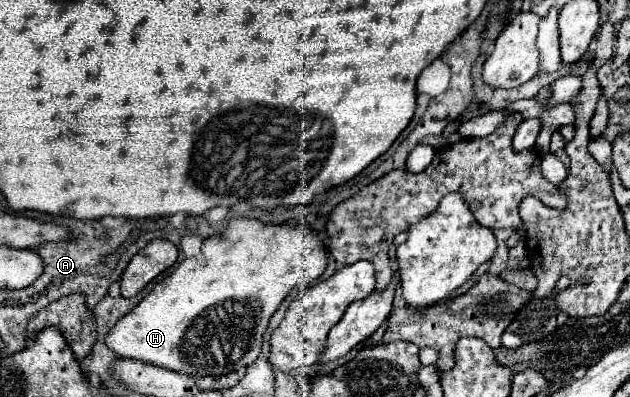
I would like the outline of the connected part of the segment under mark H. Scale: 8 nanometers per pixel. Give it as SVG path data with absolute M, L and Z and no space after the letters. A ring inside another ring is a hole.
M232 218L228 222L228 238L220 234L206 238L198 256L186 258L172 274L160 280L130 314L116 322L106 336L106 346L124 358L188 376L230 374L258 358L268 322L288 292L300 284L312 284L324 274L326 266L326 242L310 226L264 224L252 218Z

